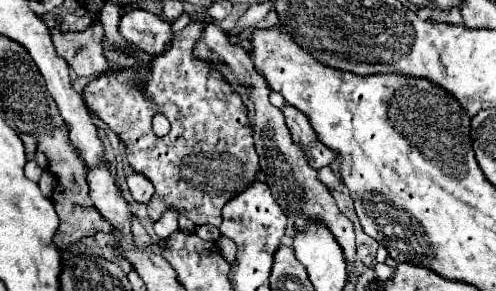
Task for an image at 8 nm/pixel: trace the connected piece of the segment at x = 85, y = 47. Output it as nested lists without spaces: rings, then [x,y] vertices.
[[[94,20],[84,32],[62,32],[60,28],[54,28],[54,32],[56,50],[62,58],[66,58],[76,76],[94,78],[106,70],[112,70],[112,64],[104,56],[104,30],[98,20]]]

